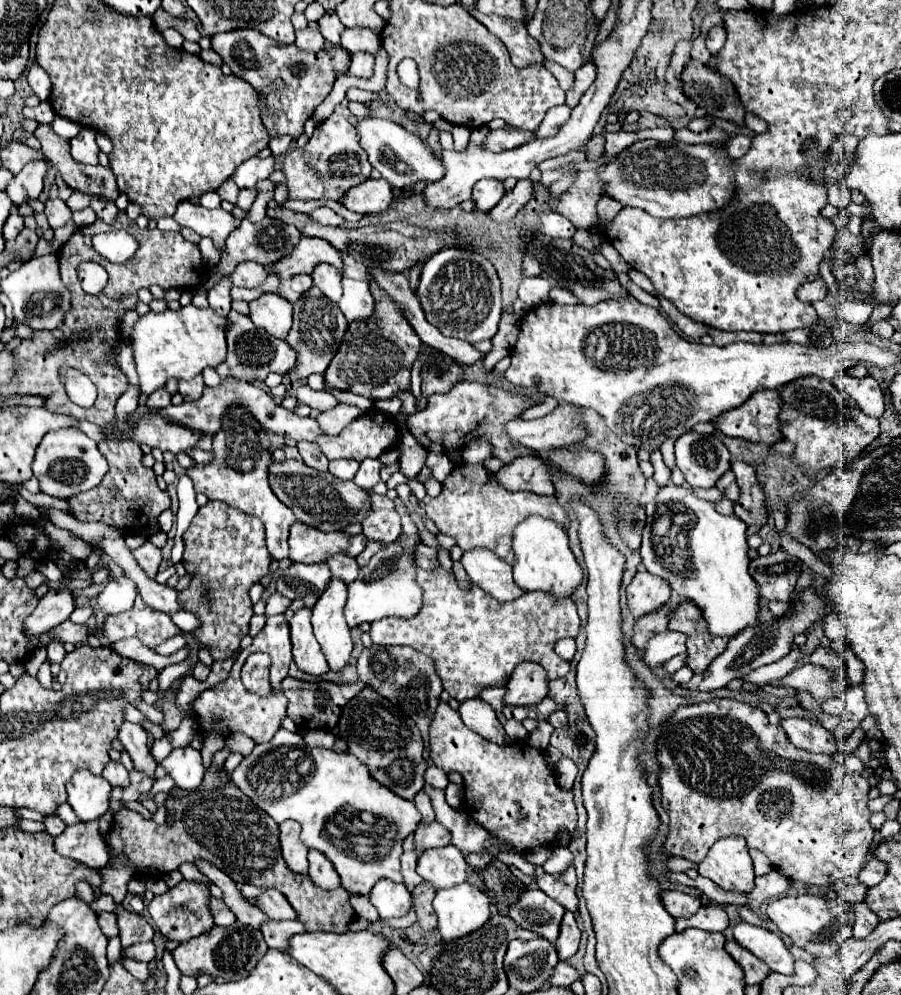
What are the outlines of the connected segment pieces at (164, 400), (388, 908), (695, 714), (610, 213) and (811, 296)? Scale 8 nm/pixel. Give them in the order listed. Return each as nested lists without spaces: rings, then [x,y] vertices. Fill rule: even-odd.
[[[165,387],[153,391],[147,399],[147,405],[149,407],[167,407],[167,405],[171,405],[171,393]]]
[[[381,879],[369,897],[383,921],[405,917],[411,909],[411,893],[403,883],[395,883],[391,879]]]
[[[715,699],[715,701],[707,701],[707,703],[679,707],[677,713],[665,725],[663,735],[657,741],[657,759],[661,763],[659,785],[661,785],[661,795],[663,795],[663,807],[667,809],[669,817],[671,817],[669,837],[665,841],[665,849],[671,855],[679,855],[693,863],[699,863],[717,839],[727,837],[727,835],[743,835],[747,839],[747,845],[763,851],[769,857],[771,865],[777,867],[779,873],[783,873],[791,881],[801,881],[805,885],[831,885],[847,875],[857,875],[859,869],[863,867],[867,849],[873,841],[873,827],[869,823],[871,813],[867,809],[871,787],[869,787],[867,779],[857,771],[849,771],[833,755],[817,755],[817,753],[797,749],[795,745],[791,745],[791,741],[787,739],[785,731],[779,725],[771,725],[767,721],[767,715],[759,707],[747,705],[737,699]]]
[[[603,195],[603,197],[599,199],[597,207],[599,207],[599,215],[601,215],[603,219],[613,219],[613,217],[623,209],[623,205],[621,205],[617,199],[609,197],[609,195]]]
[[[817,275],[813,281],[805,281],[799,289],[797,289],[797,297],[809,303],[815,303],[819,299],[825,299],[827,295],[827,285],[823,281],[821,275]]]

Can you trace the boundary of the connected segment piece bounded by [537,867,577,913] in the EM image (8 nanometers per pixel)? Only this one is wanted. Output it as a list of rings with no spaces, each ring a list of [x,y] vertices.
[[[569,867],[567,871],[563,871],[559,875],[537,877],[537,885],[549,897],[553,897],[555,901],[559,901],[565,909],[569,909],[573,913],[577,911],[577,895],[575,895],[577,877],[575,877],[575,869],[573,867]]]

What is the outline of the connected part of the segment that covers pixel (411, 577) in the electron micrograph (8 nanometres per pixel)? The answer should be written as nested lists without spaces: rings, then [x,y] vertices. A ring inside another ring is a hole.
[[[405,539],[405,547],[401,541],[389,543],[385,549],[375,553],[369,565],[361,567],[359,579],[349,583],[349,597],[343,609],[347,625],[359,627],[361,623],[377,621],[383,617],[413,617],[421,607],[421,589],[415,583],[415,545],[417,539]]]

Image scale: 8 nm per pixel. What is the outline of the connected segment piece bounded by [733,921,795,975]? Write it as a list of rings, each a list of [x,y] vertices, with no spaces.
[[[739,921],[733,927],[733,937],[739,945],[743,945],[747,951],[757,955],[763,963],[769,965],[771,971],[783,973],[783,975],[793,975],[795,969],[795,957],[791,951],[785,947],[785,943],[771,931]]]

